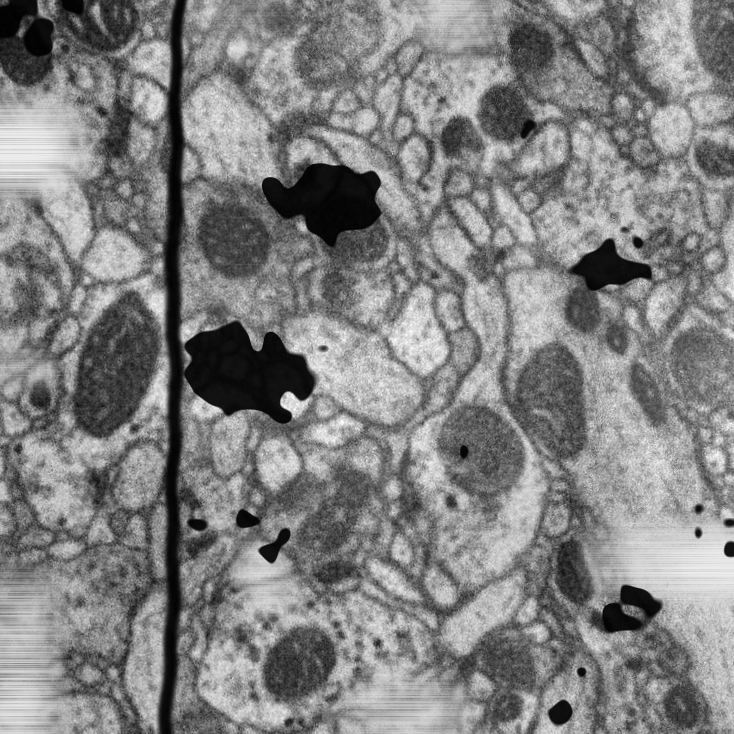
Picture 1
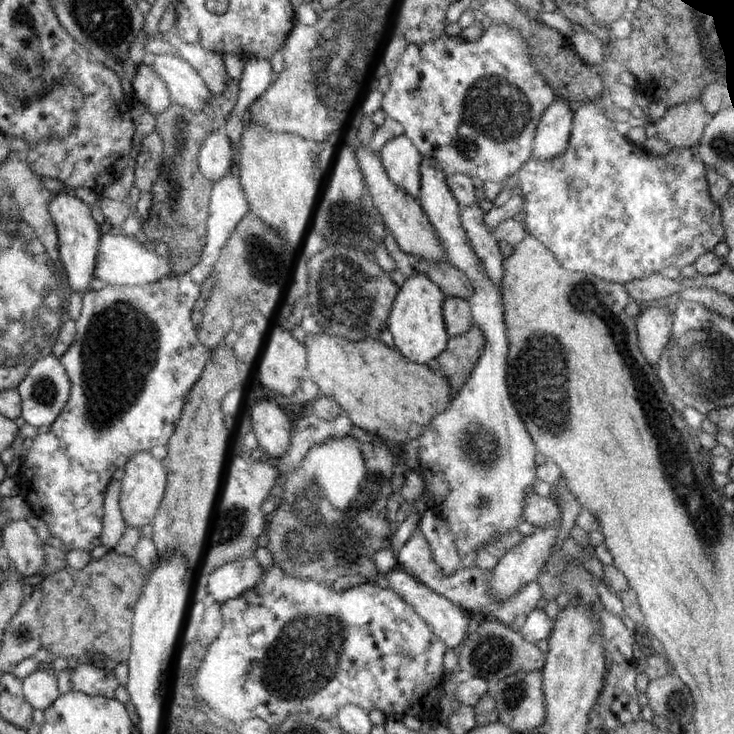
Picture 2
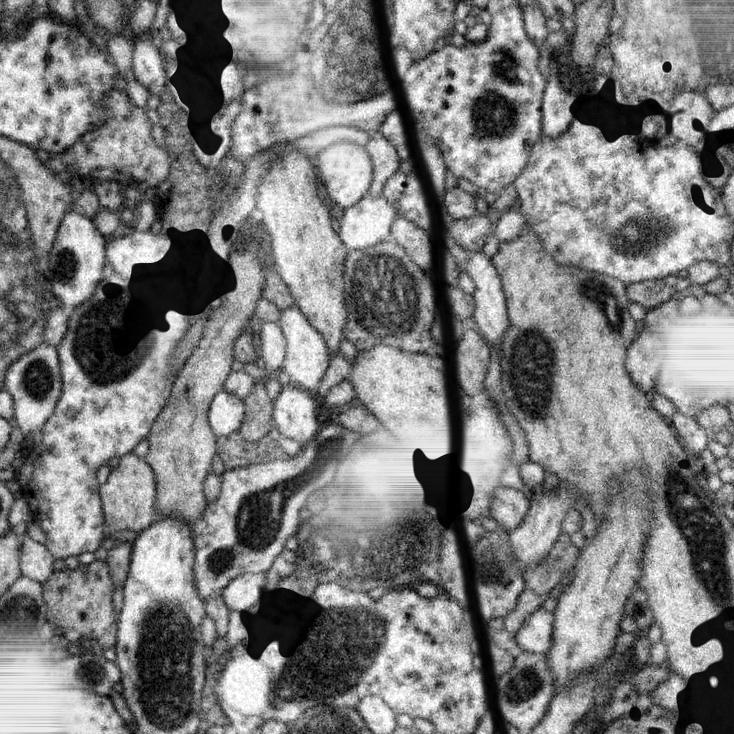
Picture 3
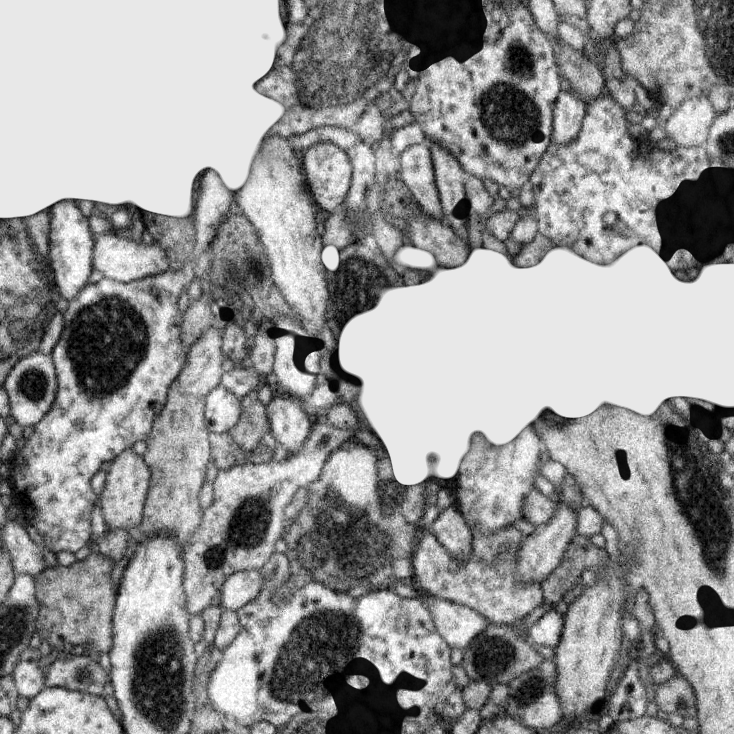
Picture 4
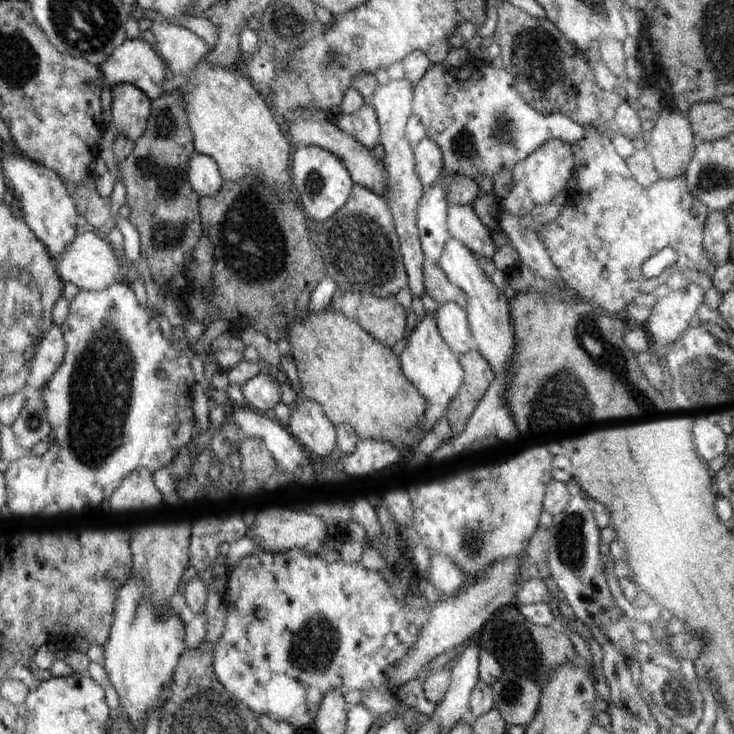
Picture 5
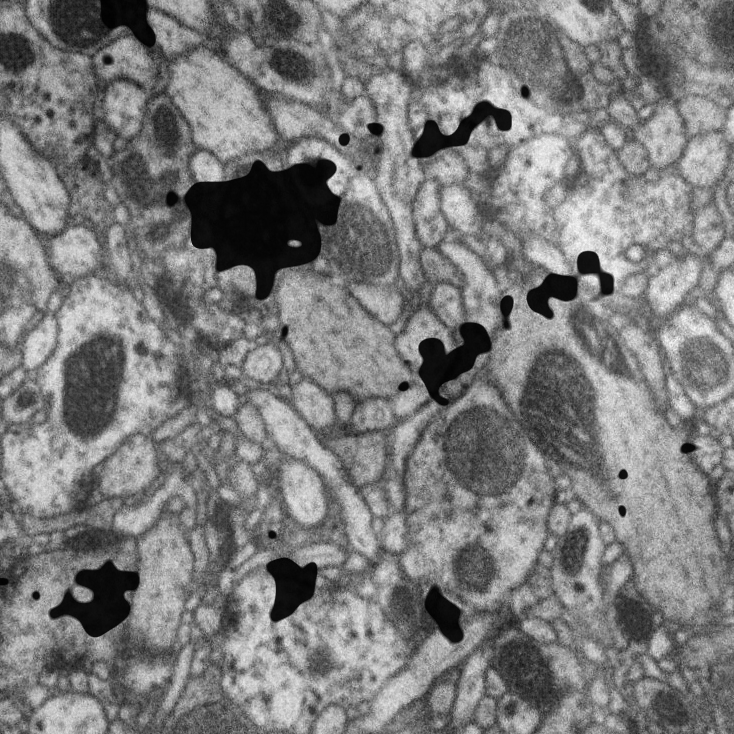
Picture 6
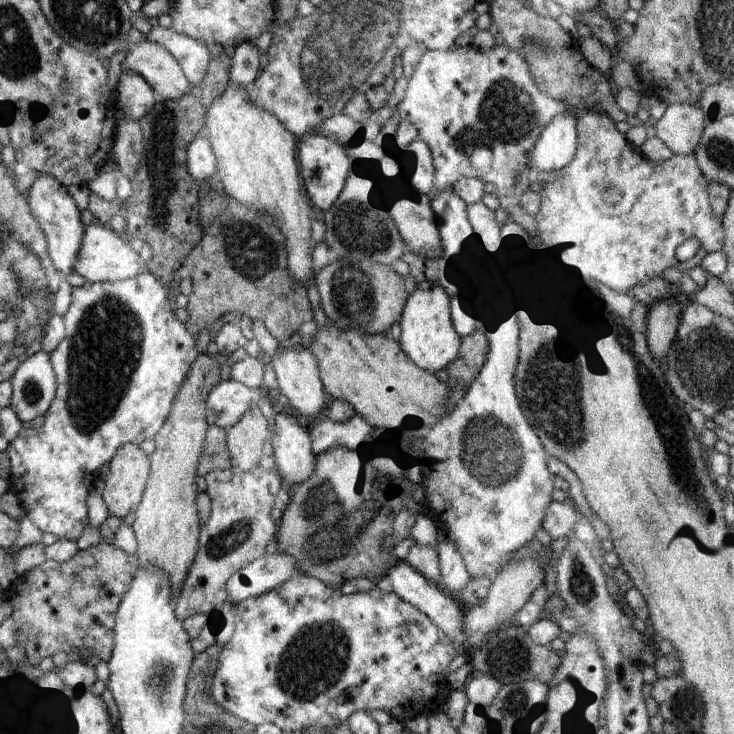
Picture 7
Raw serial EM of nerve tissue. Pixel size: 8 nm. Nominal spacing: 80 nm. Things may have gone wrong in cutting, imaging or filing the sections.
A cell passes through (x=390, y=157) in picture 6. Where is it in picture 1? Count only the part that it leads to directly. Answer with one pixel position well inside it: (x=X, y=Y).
(x=387, y=102)

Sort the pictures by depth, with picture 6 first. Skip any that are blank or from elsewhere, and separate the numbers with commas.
6, 5, 1, 7, 2, 4, 3

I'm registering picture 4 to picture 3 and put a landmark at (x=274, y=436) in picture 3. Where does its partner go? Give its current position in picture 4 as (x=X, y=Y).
(x=266, y=437)

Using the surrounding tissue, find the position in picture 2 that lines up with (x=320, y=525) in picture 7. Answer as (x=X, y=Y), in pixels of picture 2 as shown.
(x=307, y=521)

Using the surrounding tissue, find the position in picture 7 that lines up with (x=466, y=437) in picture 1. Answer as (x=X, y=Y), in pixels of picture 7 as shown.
(x=476, y=437)

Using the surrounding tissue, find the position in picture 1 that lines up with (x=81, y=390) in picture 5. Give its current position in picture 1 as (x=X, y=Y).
(x=91, y=370)

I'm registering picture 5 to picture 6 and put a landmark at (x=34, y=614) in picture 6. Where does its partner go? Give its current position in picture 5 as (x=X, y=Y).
(x=30, y=589)

